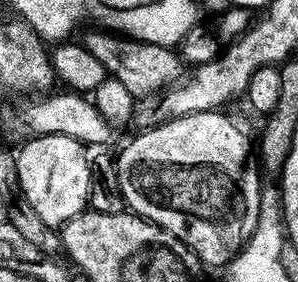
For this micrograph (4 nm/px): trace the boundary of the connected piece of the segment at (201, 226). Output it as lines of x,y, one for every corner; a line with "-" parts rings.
220,110
195,112
145,127
145,132
138,133
114,160
125,205
190,246
205,266
227,266
240,255
258,226
260,210
261,173
253,161
253,165
248,161
248,140
243,130
223,114

